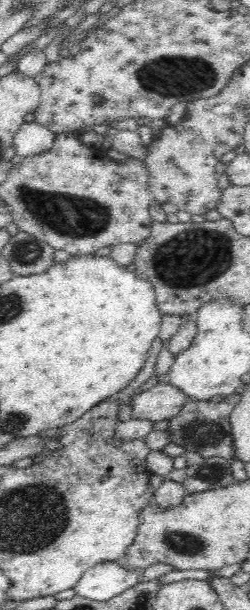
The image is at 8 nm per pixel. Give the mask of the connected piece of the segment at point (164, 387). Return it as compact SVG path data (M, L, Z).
M156 382L137 390L131 397L133 419L170 420L193 398L177 386L167 382Z

